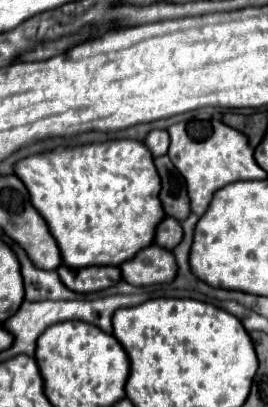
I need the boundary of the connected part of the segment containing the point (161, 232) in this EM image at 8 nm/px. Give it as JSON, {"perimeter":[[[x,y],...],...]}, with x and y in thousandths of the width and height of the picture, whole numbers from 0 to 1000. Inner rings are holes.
{"perimeter":[[[612,533],[582,558],[575,597],[612,612],[649,612],[679,592],[679,558],[649,533]]]}

